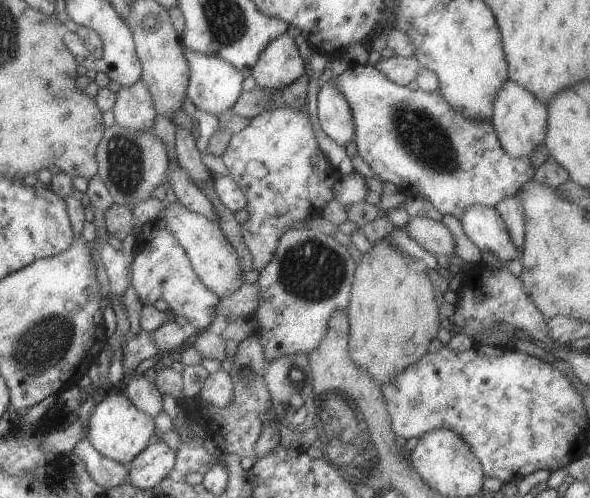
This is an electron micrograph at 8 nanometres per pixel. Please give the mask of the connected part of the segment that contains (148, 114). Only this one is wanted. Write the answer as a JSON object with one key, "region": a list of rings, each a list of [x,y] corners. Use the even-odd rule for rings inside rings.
{"region":[[[139,79],[131,87],[121,87],[111,113],[115,115],[115,125],[135,131],[153,131],[153,117],[157,111],[145,81]]]}

